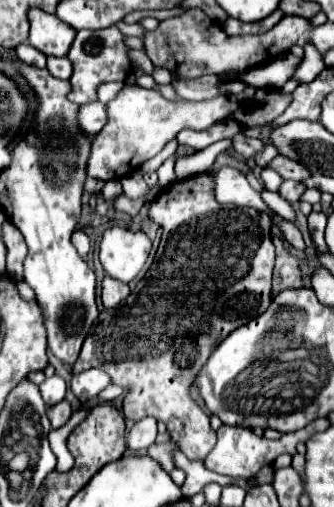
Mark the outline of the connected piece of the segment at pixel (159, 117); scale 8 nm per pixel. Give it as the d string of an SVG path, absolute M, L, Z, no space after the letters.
M125 85L113 101L107 103L107 123L91 139L91 153L87 161L87 175L95 179L121 179L139 169L141 163L155 157L171 139L183 129L207 129L217 121L235 119L243 127L259 127L271 123L283 109L287 109L291 95L281 95L275 89L245 89L243 97L219 95L211 101L179 101L171 103L163 99L155 89L143 89L137 85Z

